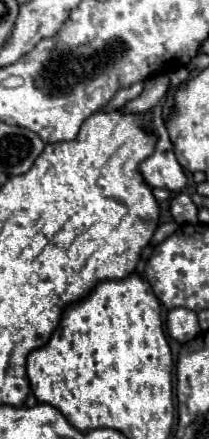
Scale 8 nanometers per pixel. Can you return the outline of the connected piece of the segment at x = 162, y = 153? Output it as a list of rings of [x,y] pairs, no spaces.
[[[155,107],[153,123],[157,127],[159,139],[157,139],[155,151],[139,165],[139,173],[149,187],[159,187],[159,189],[167,189],[171,193],[177,193],[185,187],[187,177],[185,177],[183,167],[179,165],[179,161],[173,153],[173,145],[169,141],[167,131],[165,131],[163,113],[159,107]]]

